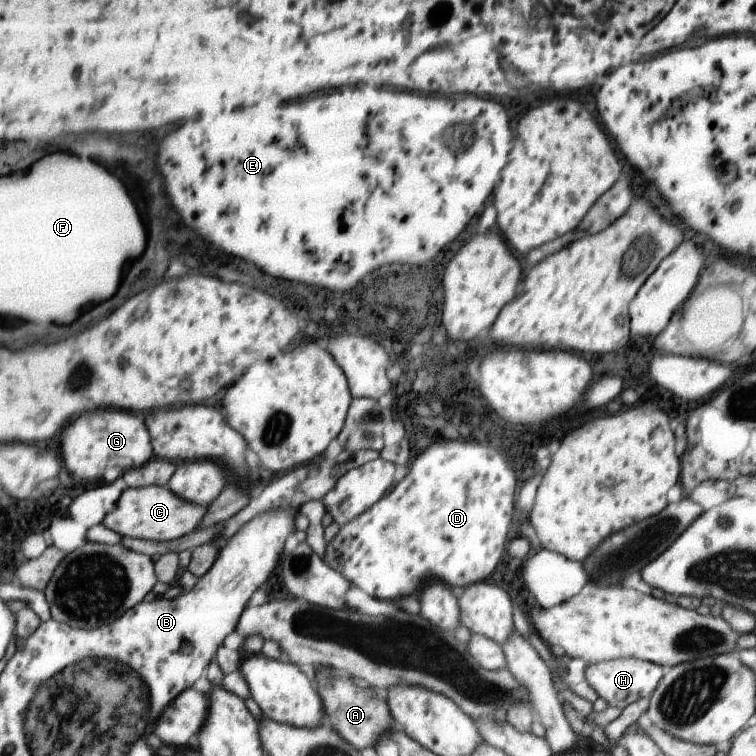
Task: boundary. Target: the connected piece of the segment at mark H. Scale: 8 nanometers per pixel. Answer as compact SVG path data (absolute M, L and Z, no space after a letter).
M618 658L588 664L584 674L587 684L597 693L598 700L603 700L608 706L621 710L632 702L639 701L640 698L649 697L660 684L664 670L662 666L636 658Z

